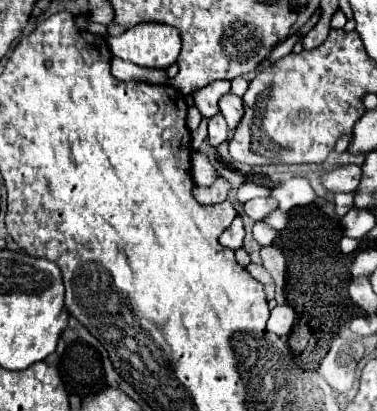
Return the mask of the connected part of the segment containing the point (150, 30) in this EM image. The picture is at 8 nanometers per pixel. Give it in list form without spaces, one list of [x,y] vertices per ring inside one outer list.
[[[136,25],[118,37],[108,37],[112,53],[138,67],[166,69],[180,53],[180,33],[168,25]]]

